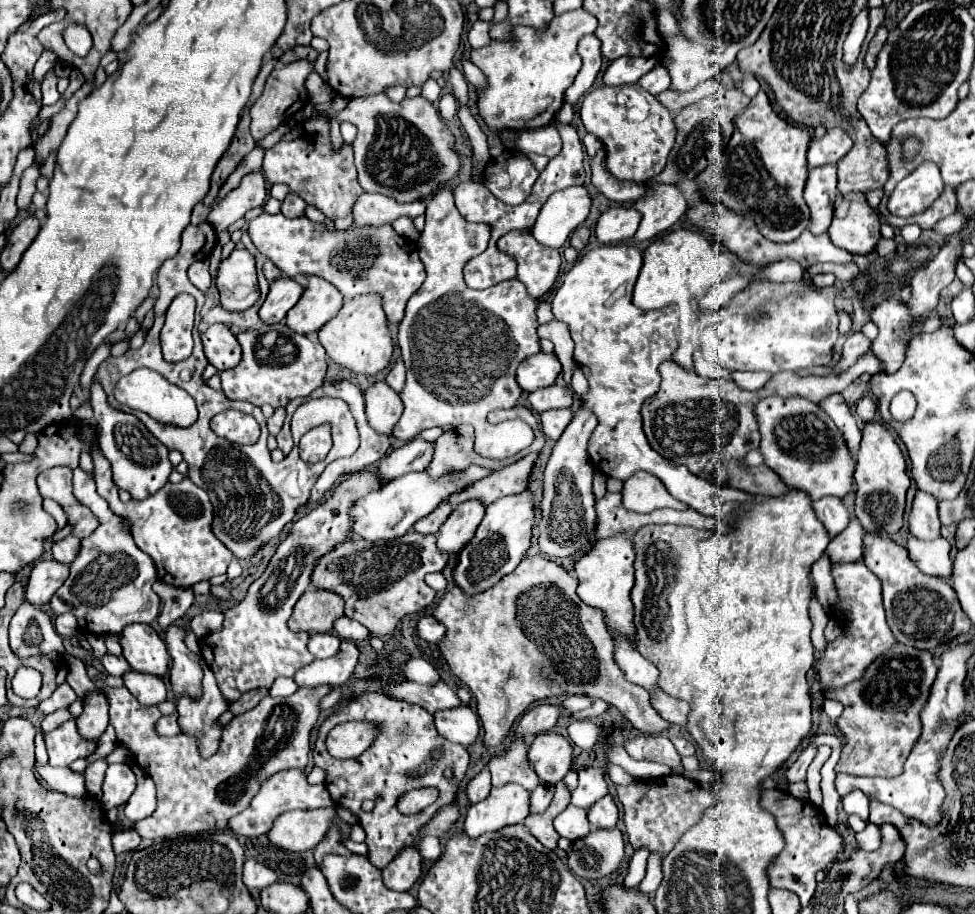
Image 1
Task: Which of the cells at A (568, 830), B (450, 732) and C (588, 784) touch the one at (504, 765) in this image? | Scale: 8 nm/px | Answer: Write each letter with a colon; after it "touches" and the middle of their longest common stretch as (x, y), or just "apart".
A: apart
B: apart
C: apart

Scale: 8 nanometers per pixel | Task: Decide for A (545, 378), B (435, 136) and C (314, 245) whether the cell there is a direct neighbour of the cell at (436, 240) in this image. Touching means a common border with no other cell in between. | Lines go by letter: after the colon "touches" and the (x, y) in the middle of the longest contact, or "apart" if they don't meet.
A: touches (519, 366)
B: touches (437, 191)
C: touches (420, 285)

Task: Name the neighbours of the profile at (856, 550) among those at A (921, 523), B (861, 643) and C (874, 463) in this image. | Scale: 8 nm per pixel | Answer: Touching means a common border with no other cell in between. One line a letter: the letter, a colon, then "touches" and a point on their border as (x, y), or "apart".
A: apart
B: touches (847, 562)
C: touches (856, 516)

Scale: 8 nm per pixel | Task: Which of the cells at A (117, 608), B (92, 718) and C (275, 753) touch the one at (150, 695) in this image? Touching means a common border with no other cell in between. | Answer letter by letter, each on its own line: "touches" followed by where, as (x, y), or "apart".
A: apart
B: apart
C: touches (136, 698)

